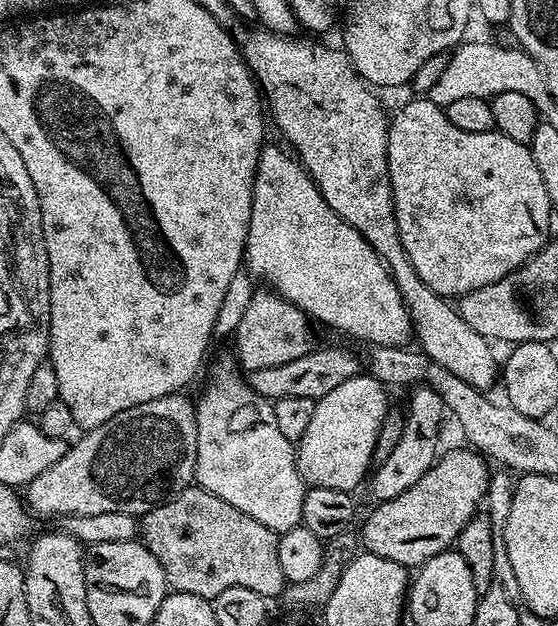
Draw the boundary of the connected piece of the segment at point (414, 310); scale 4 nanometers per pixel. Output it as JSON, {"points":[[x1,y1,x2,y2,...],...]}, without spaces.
{"points":[[239,26,243,28,234,29,233,39,239,45,240,52,243,53,243,61,247,63,247,67,251,69,262,95,265,97,265,108,275,119,275,124,279,127,279,132,292,144,294,155,302,164,305,171,311,176,313,181,319,188,319,192,325,198,325,202,329,206,329,210,333,210,333,214,337,214,345,222,349,222,349,226,353,226,353,230,357,230,361,234,361,238,365,238,365,242,369,242,369,246,373,246,375,253,380,256,387,265,387,269,391,272,393,282,397,282,397,290,401,290,401,298,405,302,405,306,411,315,411,327,413,329,414,339,419,339,418,347,426,354,434,364,445,366,445,370,449,370,453,374,457,374,457,378,461,378,461,382,469,382,469,386,480,390,491,390,487,388,496,387,497,377,501,372,501,364,497,359,495,361,495,352,492,341,486,340,481,334,477,334,477,330,473,330,465,323,465,318,459,316,458,311,453,307,452,301,446,296,438,296,428,284,421,278,421,274,417,274,417,270,413,270,413,262,409,262,409,254,405,254,405,246,401,242,401,234,397,230,397,218,395,217,395,199,393,198,393,190,391,189,391,179,389,178,389,166,387,165,387,129,389,127,388,113,383,113,383,108,379,105,379,100,374,96,372,85,368,84,358,72,355,71,350,60,347,59,347,53,340,50,338,47,326,48,323,44,310,44,307,40,291,40,290,35,280,34,278,32,269,32,266,30,258,30,259,32,250,32,250,27]]}

